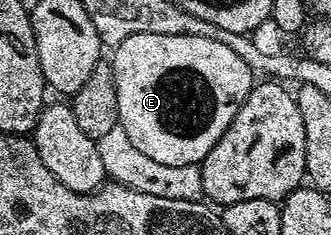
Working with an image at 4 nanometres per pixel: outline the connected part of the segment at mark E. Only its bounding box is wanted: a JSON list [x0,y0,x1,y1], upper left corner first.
[110,34,254,166]

